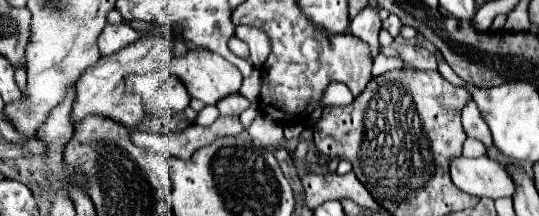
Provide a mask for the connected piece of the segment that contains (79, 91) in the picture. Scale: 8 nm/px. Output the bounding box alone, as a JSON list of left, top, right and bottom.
[70,33,172,129]

